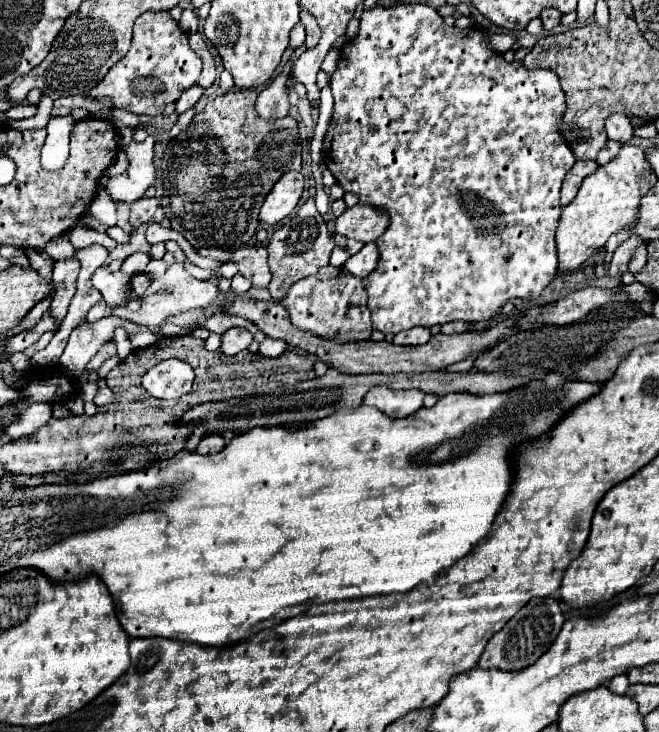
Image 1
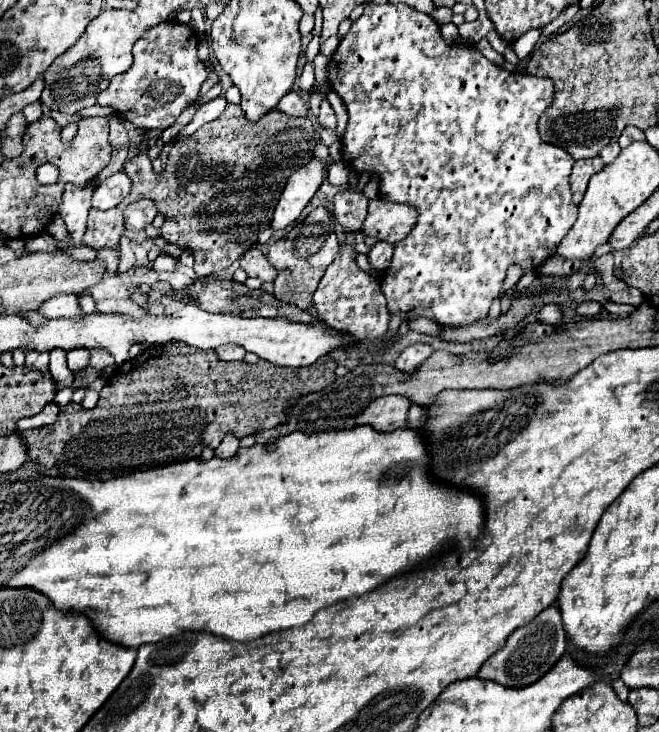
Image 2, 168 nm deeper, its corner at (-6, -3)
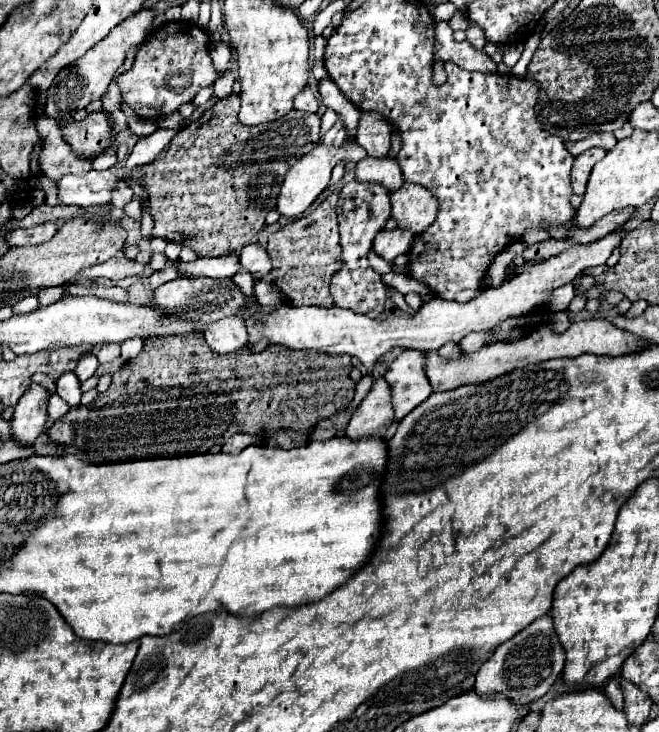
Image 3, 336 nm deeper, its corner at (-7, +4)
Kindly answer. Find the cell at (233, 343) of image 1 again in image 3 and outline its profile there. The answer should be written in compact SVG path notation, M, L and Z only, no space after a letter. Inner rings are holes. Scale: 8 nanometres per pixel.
M238 315L224 317L216 323L208 323L204 329L204 339L216 353L232 353L248 343L248 333L244 319Z

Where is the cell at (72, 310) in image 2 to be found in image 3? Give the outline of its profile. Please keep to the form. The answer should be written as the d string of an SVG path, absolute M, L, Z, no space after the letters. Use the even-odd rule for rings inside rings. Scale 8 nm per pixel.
M24 297L22 301L18 301L18 303L12 307L12 313L14 313L14 315L24 315L24 313L34 311L34 307L38 307L38 299L36 299L36 297Z

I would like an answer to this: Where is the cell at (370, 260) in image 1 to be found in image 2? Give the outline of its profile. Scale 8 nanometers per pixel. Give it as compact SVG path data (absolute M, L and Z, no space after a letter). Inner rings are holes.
M377 242L371 248L371 252L367 254L371 268L377 270L377 272L387 270L389 262L391 262L391 254L393 254L393 244L389 244L389 242Z

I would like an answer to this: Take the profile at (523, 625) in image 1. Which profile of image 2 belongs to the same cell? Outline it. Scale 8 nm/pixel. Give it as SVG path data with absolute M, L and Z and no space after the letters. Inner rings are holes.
M549 606L541 614L537 614L531 622L525 626L517 628L503 648L499 648L479 670L479 678L485 680L497 680L503 686L513 686L521 688L527 684L533 684L537 678L541 678L567 650L567 636L565 636L565 648L563 648L563 622L561 622L561 612L557 606Z

